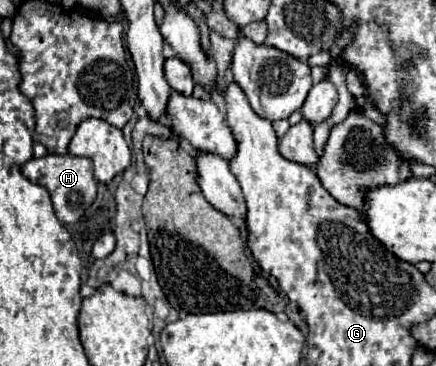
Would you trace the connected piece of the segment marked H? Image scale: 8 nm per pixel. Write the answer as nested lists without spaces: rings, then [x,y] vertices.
[[[47,154],[43,158],[31,158],[27,164],[23,164],[21,170],[33,184],[39,184],[49,190],[55,214],[63,224],[75,224],[95,200],[97,182],[93,178],[93,162],[89,162],[89,158],[79,158],[71,154]]]

